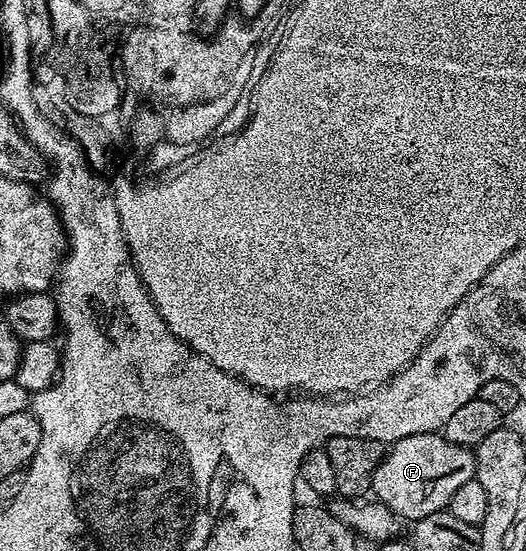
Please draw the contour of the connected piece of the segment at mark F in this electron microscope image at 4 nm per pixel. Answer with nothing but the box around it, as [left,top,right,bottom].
[372,432,475,522]

